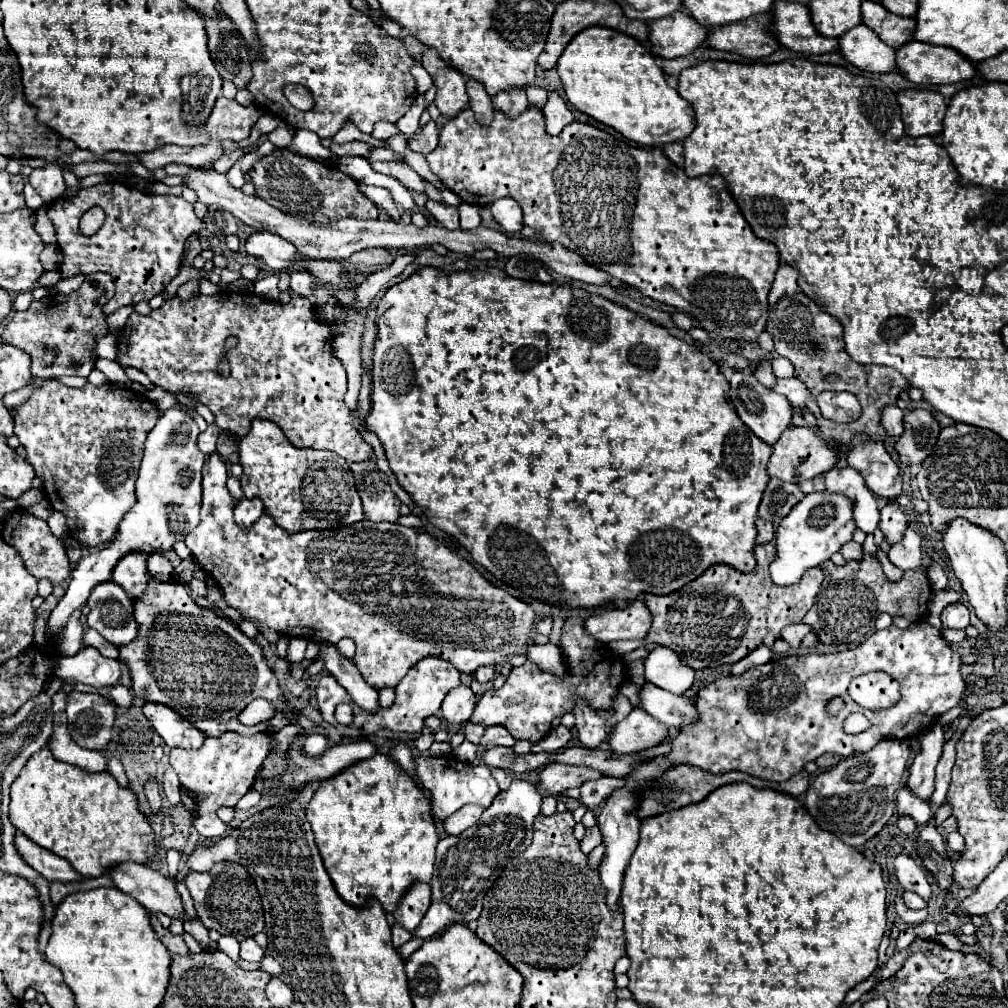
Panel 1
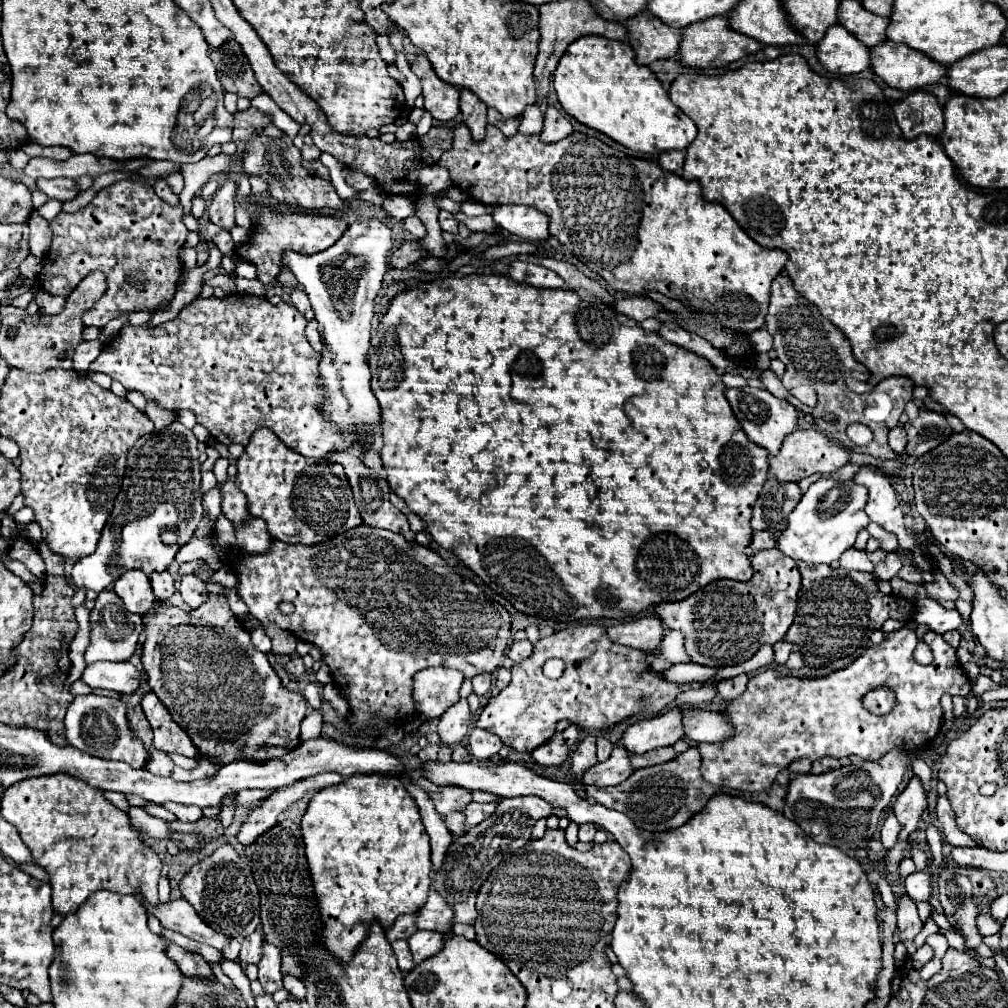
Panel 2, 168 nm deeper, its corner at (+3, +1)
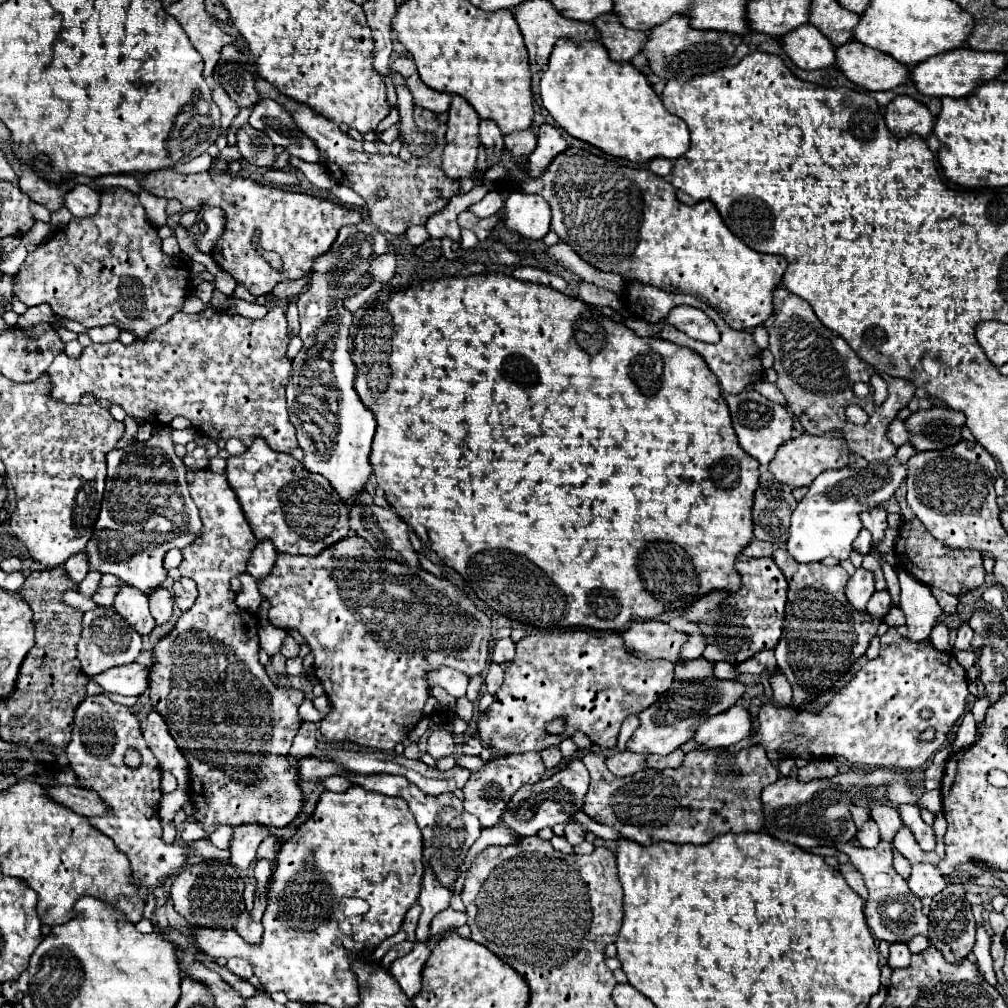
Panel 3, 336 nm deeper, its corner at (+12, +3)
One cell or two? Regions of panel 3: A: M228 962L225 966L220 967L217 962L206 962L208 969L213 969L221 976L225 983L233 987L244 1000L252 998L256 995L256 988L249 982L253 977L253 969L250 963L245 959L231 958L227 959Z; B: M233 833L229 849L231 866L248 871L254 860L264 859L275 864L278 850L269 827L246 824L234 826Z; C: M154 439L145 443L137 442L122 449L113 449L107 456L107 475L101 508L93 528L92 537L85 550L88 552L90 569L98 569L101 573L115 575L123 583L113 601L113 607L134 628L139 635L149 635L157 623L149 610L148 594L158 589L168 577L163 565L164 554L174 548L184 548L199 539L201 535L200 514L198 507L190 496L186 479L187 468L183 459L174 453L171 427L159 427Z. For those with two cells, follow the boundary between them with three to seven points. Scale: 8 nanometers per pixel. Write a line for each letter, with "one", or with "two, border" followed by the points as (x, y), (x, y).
A: two, border (225, 965), (233, 974), (248, 981)
B: two, border (270, 836), (266, 836), (259, 843), (255, 853), (256, 859)
C: two, border (122, 584), (134, 586), (147, 594)

